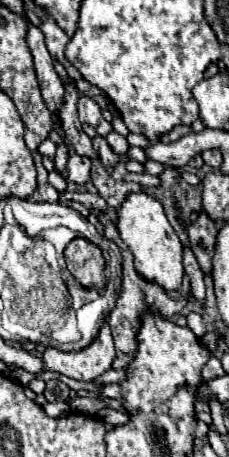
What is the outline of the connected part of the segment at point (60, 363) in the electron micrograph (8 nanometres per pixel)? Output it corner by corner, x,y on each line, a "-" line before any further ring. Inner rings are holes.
104,322
98,338
88,348
80,352
60,352
56,348
46,348
42,360
46,370
64,374
74,380
92,382
104,372
108,372
114,360
114,342
110,326

